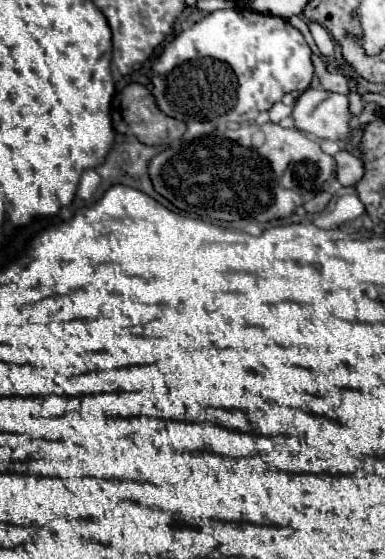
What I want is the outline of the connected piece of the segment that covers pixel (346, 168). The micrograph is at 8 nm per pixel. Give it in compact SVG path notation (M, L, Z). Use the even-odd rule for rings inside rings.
M338 151L336 155L334 155L334 159L336 159L336 163L338 163L338 171L336 171L336 179L342 183L342 185L356 185L356 181L362 177L362 173L364 173L364 167L362 167L362 163L360 163L360 159L358 157L354 157L352 153L348 153L348 151Z

